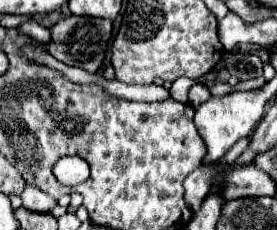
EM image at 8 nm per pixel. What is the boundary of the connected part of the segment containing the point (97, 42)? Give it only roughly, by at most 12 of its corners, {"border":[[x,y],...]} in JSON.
{"border":[[60,19],[48,43],[60,63],[96,73],[112,21]]}

